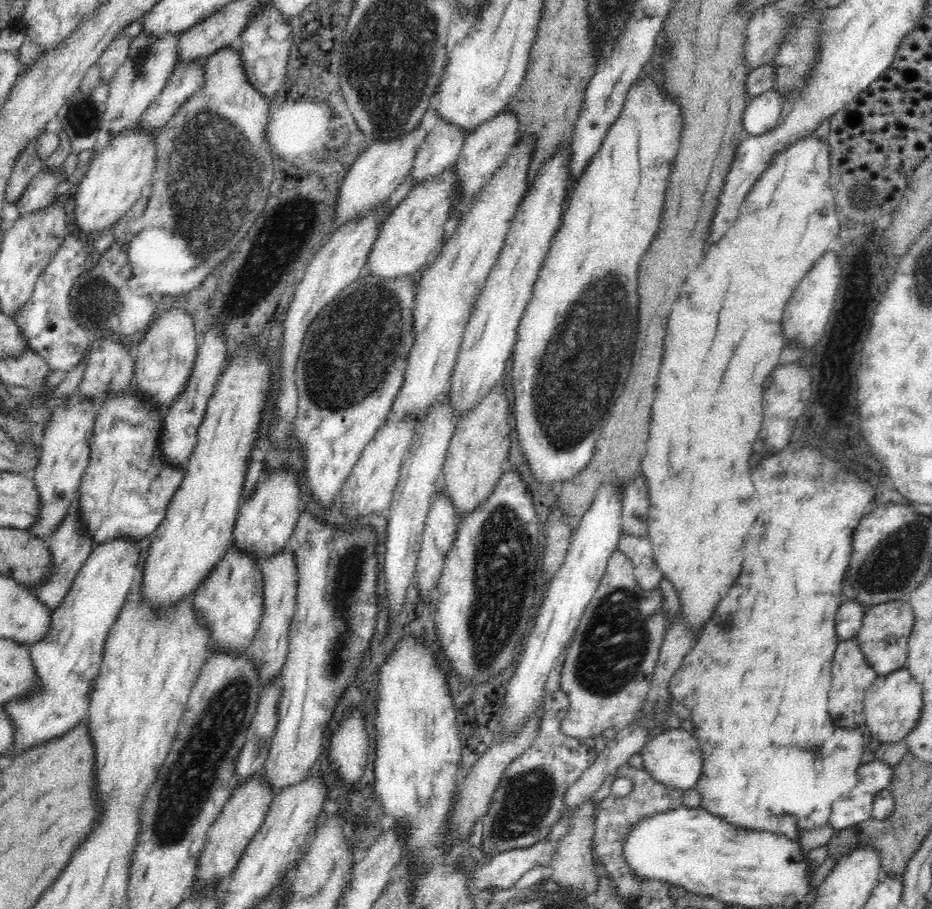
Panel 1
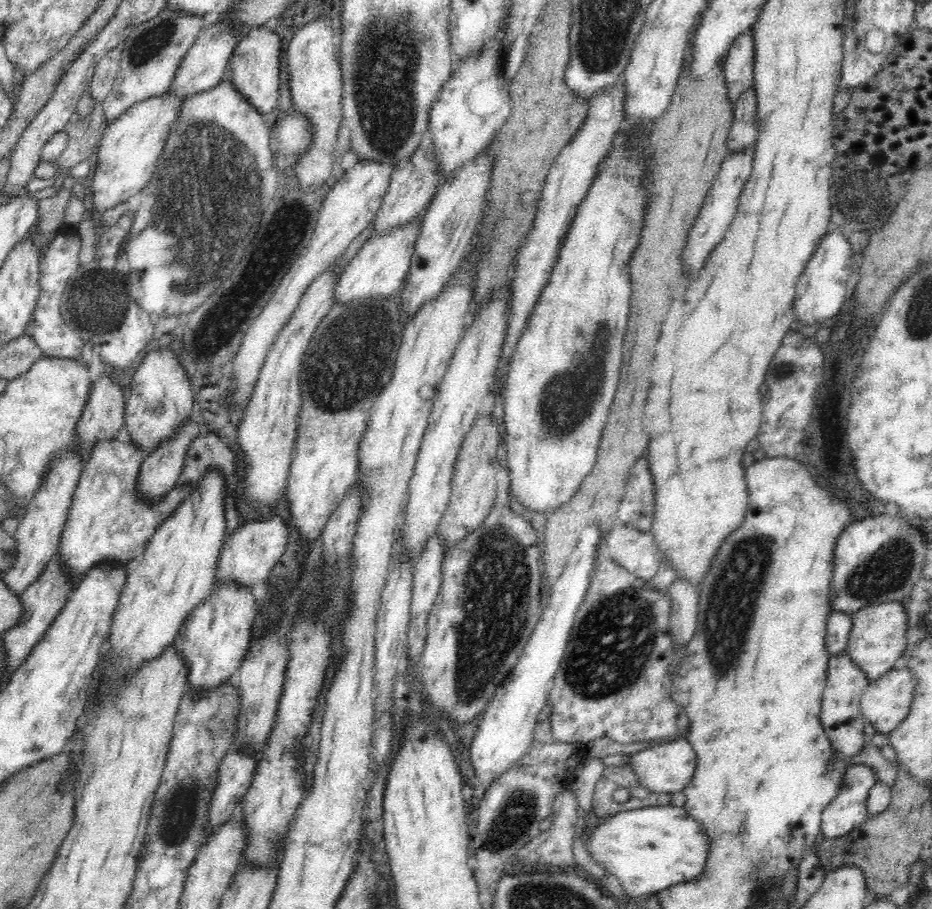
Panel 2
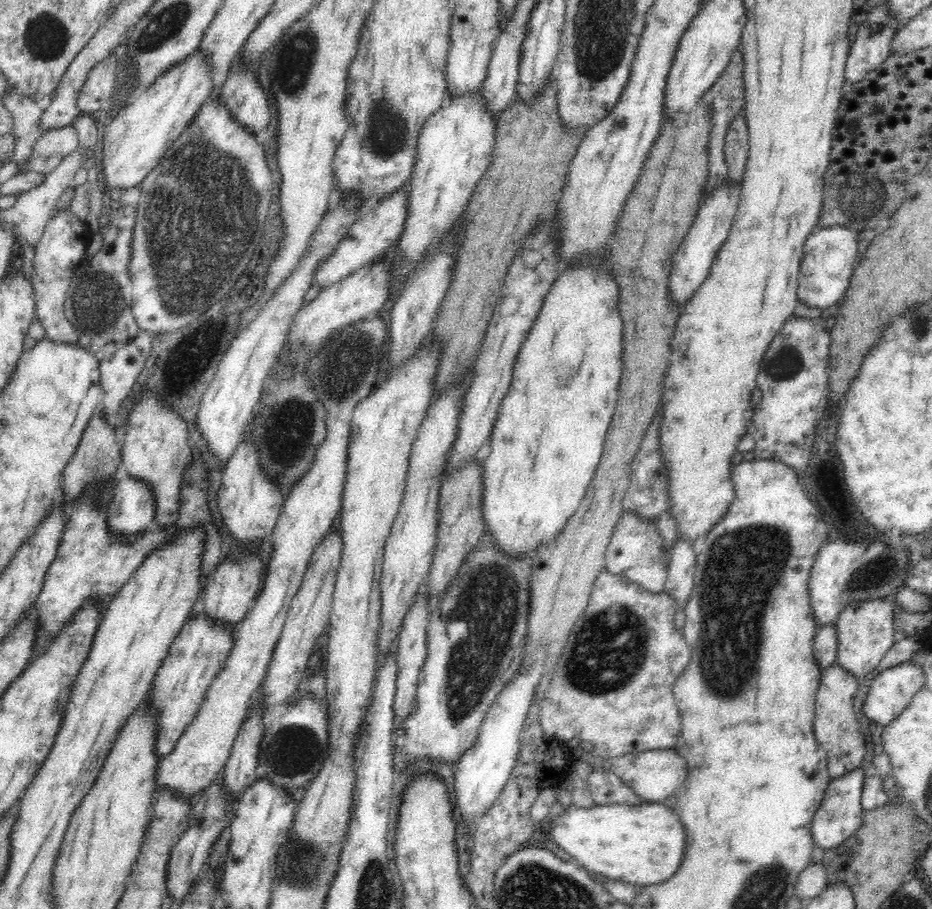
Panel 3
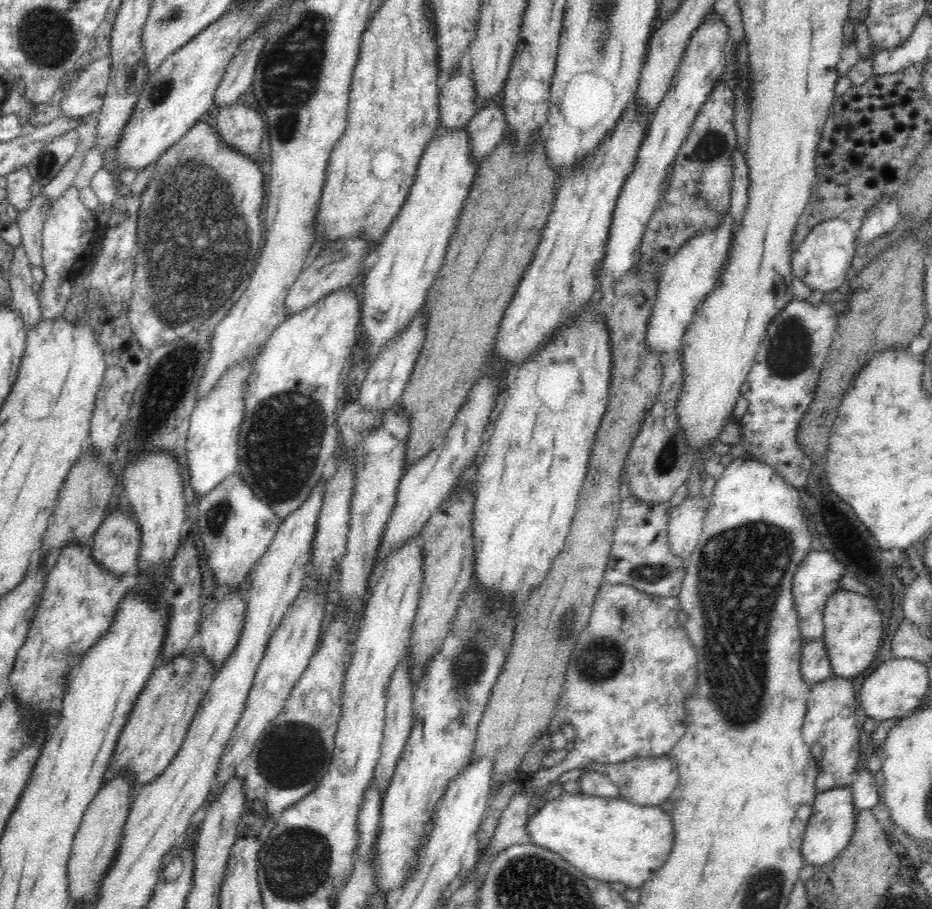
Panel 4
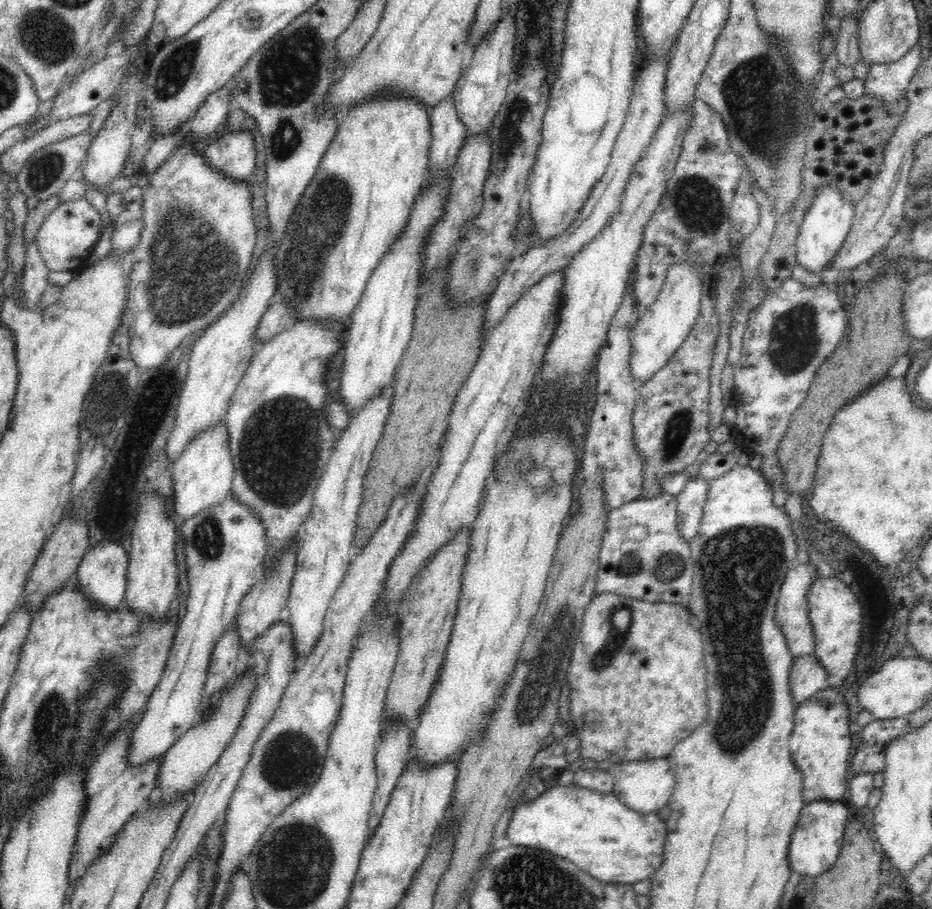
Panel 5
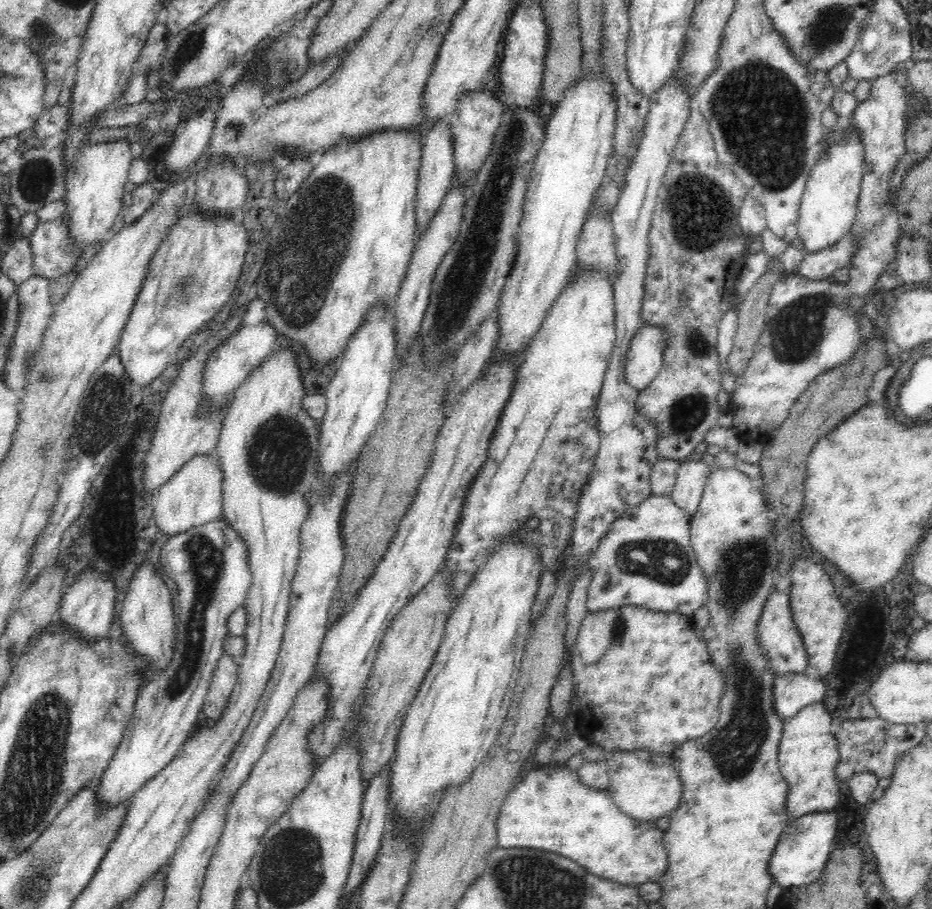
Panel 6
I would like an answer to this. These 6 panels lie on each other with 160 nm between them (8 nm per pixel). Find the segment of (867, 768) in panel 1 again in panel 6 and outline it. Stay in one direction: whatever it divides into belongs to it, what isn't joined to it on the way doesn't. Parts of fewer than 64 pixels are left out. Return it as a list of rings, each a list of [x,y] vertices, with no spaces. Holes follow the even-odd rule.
[[[813,812],[795,819],[790,818],[788,824],[782,828],[778,842],[766,869],[774,883],[785,890],[790,887],[801,887],[812,884],[821,875],[829,852],[833,847],[836,834],[836,812]]]

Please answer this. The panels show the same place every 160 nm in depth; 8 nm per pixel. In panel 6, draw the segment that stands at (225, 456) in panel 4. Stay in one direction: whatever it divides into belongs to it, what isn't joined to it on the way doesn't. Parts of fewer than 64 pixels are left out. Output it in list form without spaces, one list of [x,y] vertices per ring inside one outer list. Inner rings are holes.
[[[198,454],[180,468],[168,484],[156,492],[154,499],[155,526],[168,536],[210,524],[223,517],[223,473],[218,457]]]

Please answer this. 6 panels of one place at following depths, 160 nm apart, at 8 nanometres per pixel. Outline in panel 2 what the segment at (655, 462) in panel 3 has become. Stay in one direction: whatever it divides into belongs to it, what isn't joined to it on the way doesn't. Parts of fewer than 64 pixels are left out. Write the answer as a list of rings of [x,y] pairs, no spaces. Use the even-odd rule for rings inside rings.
[[[644,452],[643,456],[633,464],[630,470],[629,479],[625,486],[625,494],[620,508],[617,513],[617,519],[622,523],[631,524],[634,528],[642,532],[651,530],[654,519],[654,510],[656,510],[654,478],[648,464],[648,452]]]

